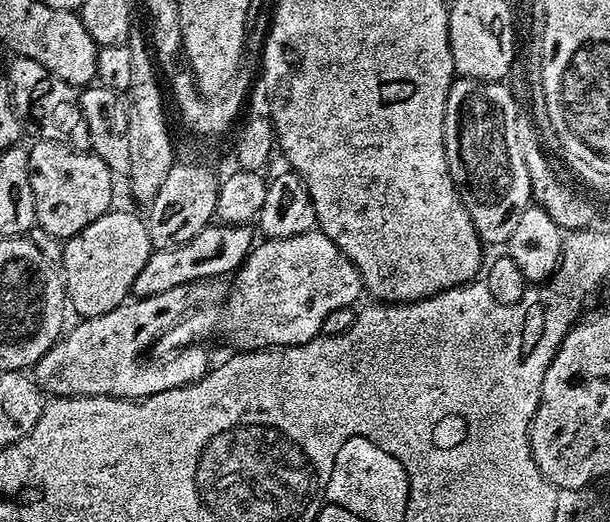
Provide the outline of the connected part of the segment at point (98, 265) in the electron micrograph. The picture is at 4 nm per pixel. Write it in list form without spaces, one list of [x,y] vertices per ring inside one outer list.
[[[109,211],[105,217],[90,223],[86,231],[82,231],[77,237],[71,237],[62,249],[62,262],[64,261],[64,281],[68,284],[67,300],[70,309],[77,318],[101,317],[110,315],[116,309],[122,308],[133,296],[136,280],[142,271],[146,271],[146,263],[150,263],[152,254],[152,240],[148,234],[148,225],[140,217],[132,213],[116,213]]]

